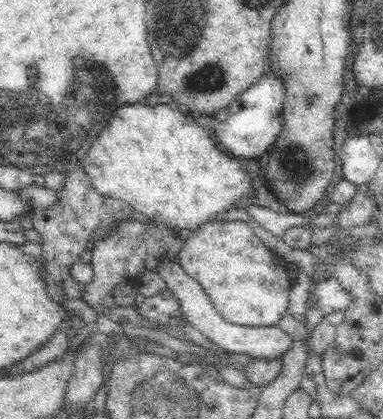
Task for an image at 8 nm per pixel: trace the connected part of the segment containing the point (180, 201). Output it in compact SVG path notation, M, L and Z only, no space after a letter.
M140 99L124 101L112 109L108 119L96 129L88 151L78 157L78 168L88 176L100 195L126 202L132 211L145 214L157 224L167 224L176 229L191 228L192 231L205 221L214 219L219 212L238 207L239 200L242 205L242 197L252 189L250 177L238 167L234 158L230 159L218 148L211 131L204 130L180 106L166 103L146 105Z

